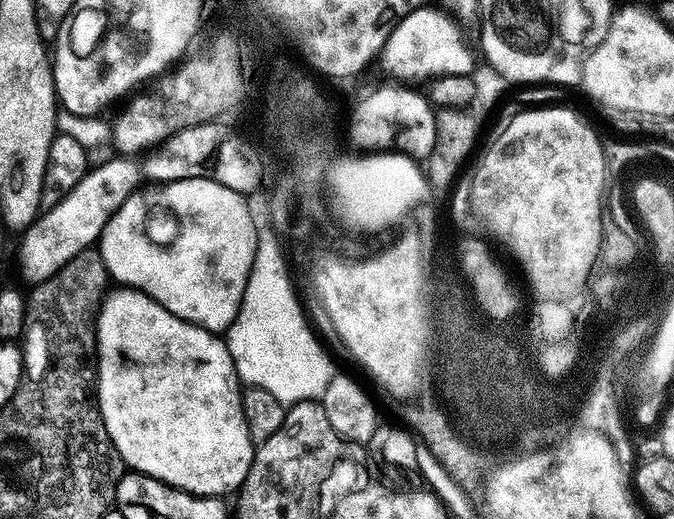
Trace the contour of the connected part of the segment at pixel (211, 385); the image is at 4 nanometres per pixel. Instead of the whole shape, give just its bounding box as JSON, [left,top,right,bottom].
[96,286,254,498]

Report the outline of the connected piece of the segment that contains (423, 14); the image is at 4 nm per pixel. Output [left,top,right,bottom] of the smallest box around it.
[378,7,472,82]

